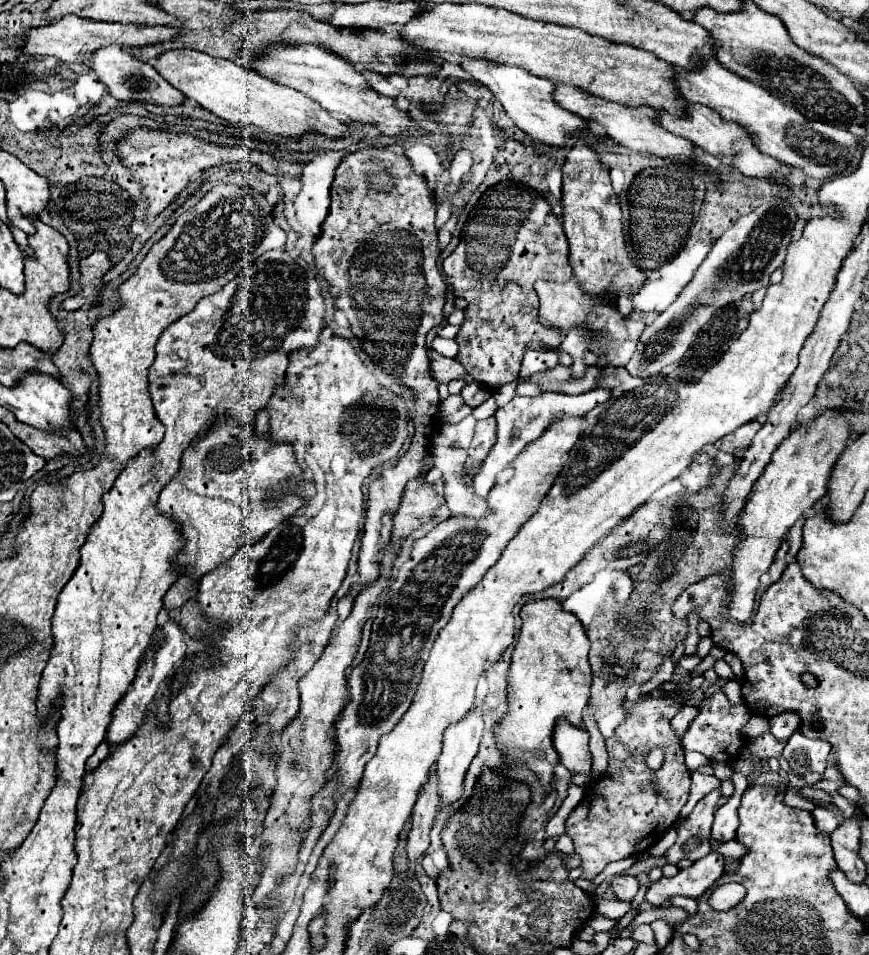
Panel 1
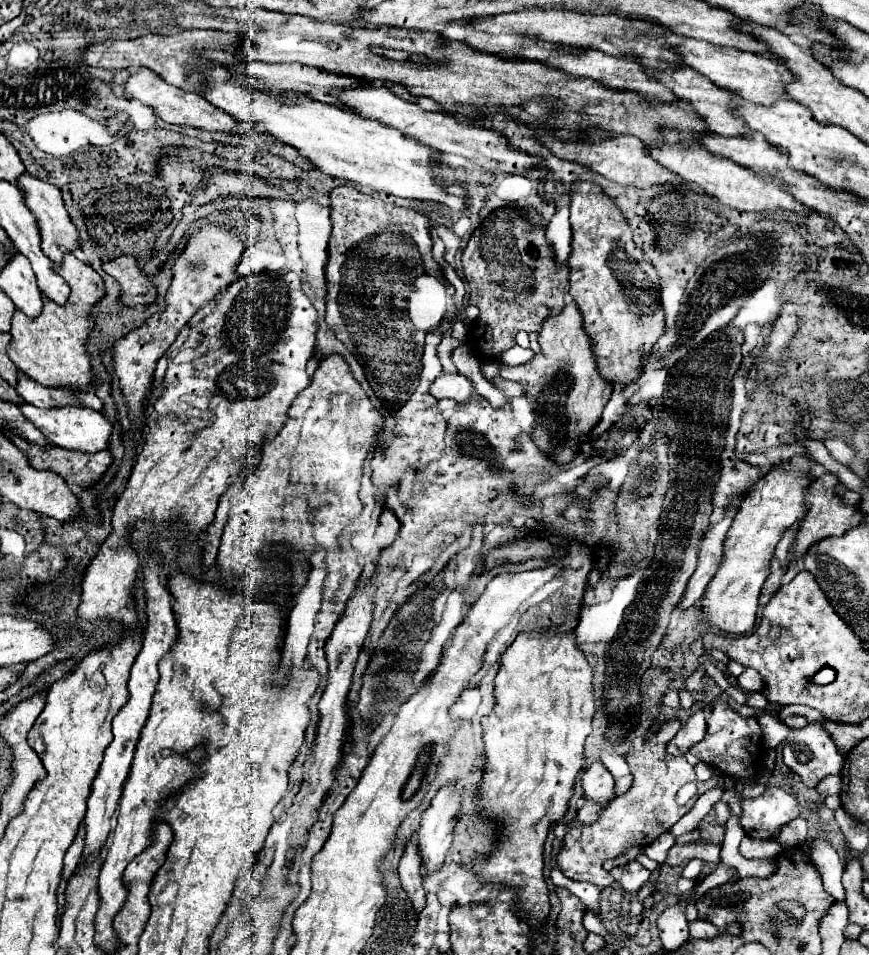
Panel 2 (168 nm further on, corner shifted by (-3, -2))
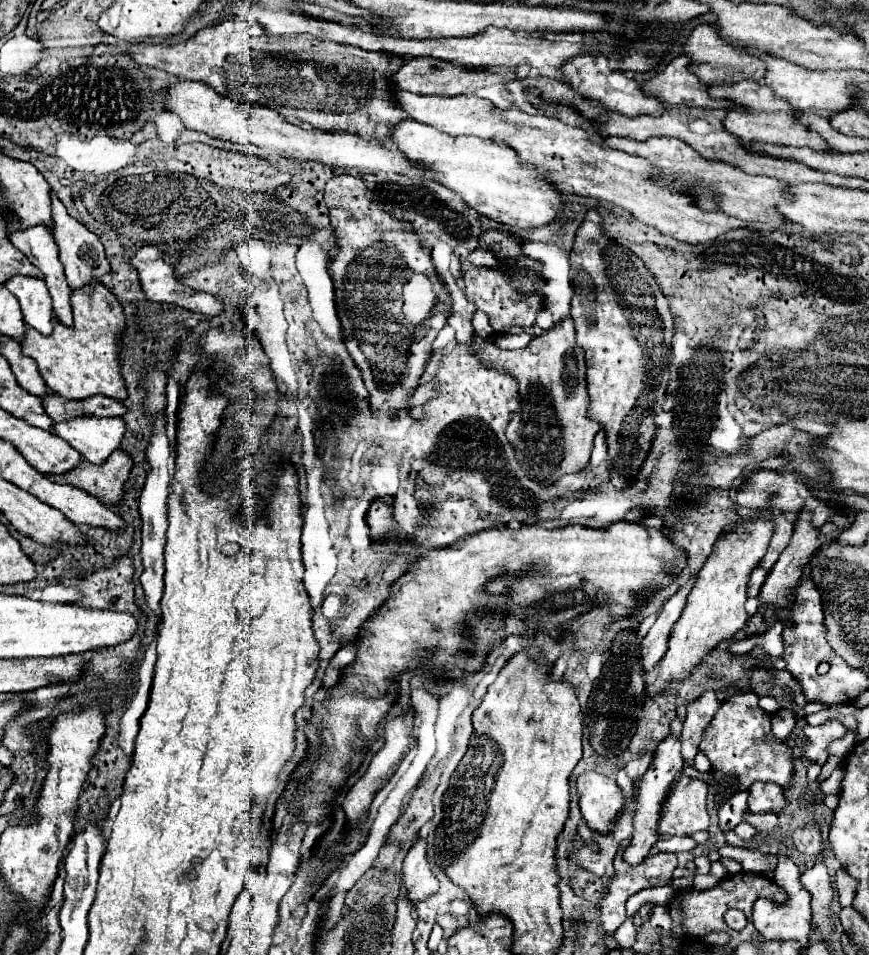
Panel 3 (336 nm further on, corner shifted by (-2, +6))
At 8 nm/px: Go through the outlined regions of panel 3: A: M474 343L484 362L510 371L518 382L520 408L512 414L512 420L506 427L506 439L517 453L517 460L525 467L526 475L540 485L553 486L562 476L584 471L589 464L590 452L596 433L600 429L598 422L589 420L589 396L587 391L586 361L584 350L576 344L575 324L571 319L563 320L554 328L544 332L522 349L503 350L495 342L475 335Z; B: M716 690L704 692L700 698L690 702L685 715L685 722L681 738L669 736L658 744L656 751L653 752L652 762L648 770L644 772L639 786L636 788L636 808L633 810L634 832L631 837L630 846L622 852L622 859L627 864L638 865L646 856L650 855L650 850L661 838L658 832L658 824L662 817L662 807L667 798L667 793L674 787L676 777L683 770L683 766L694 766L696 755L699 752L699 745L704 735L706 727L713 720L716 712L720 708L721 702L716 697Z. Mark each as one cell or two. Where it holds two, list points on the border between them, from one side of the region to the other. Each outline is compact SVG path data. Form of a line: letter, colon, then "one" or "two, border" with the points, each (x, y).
A: one
B: two, border (681, 738), (680, 755), (683, 765)

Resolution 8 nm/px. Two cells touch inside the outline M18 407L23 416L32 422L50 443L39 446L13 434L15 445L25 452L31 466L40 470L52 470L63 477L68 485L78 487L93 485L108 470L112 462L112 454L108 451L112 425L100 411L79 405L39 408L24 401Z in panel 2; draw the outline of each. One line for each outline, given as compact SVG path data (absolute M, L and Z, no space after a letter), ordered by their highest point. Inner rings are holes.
M24 401L18 407L23 416L40 430L40 433L45 436L50 444L55 444L55 446L60 446L60 448L89 453L108 449L112 425L98 410L79 405L39 408Z
M16 434L12 438L15 445L25 452L31 466L52 470L70 486L93 485L112 462L112 454L108 449L93 453L80 452L55 444L35 445Z

